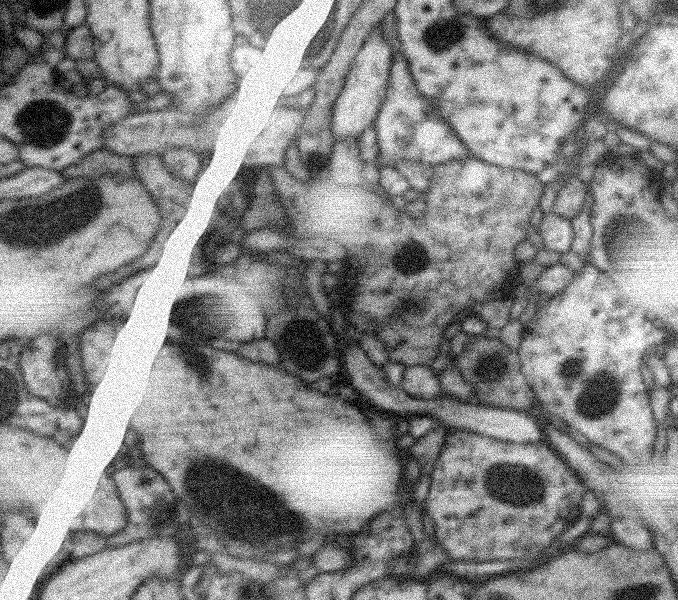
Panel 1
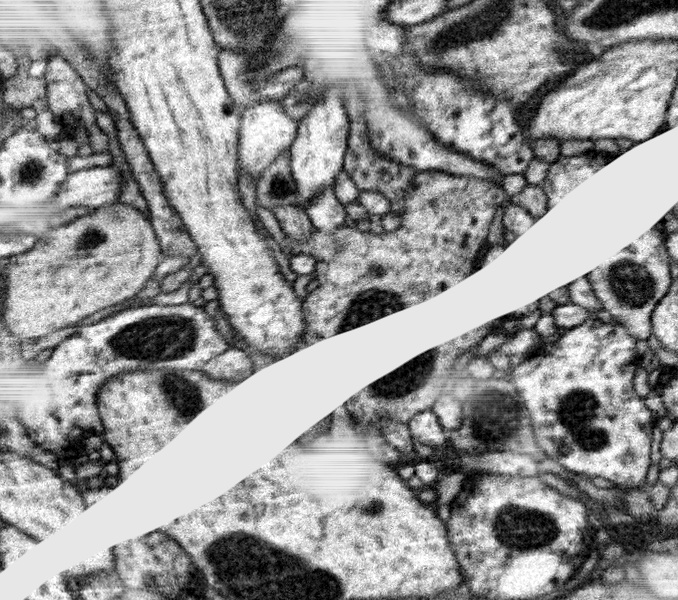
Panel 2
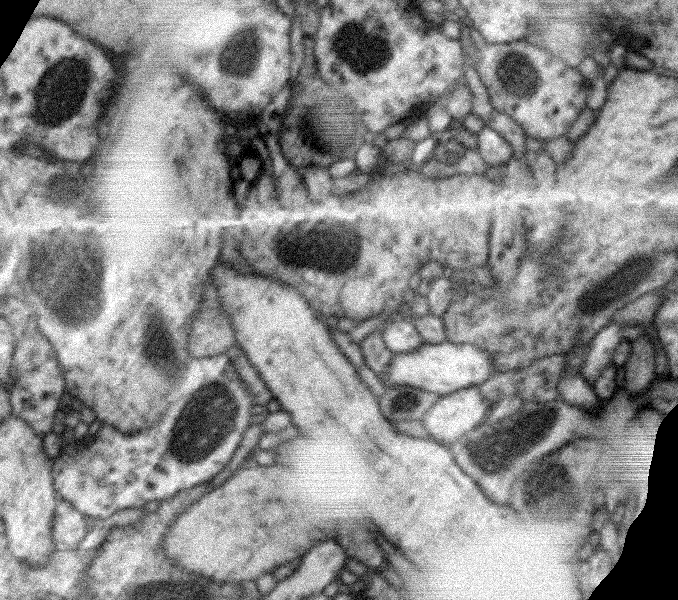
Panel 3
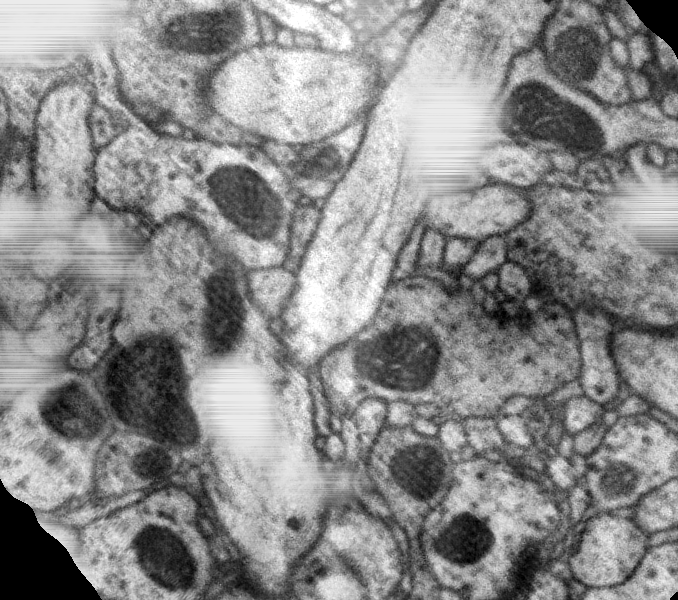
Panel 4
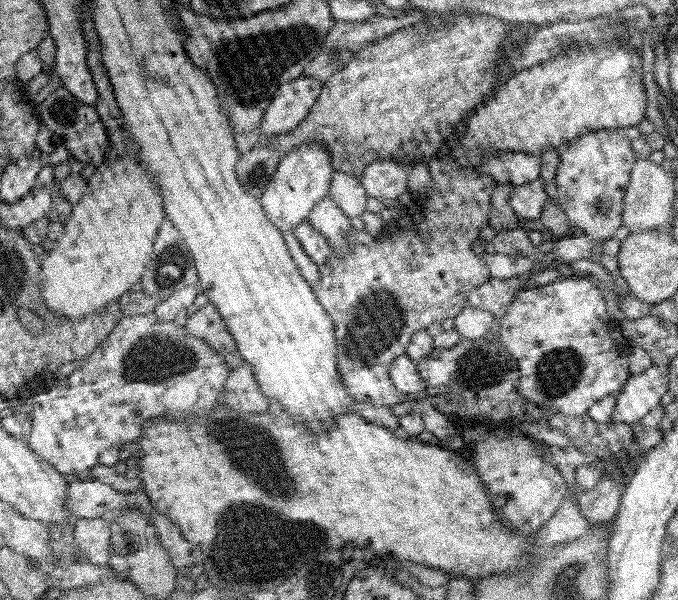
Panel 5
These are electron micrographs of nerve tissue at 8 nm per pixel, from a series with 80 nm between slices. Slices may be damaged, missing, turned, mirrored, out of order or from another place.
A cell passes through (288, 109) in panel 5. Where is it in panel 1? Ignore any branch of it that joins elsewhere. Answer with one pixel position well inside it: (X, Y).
(263, 142)

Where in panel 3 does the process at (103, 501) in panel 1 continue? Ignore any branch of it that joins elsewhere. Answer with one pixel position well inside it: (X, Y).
(21, 485)

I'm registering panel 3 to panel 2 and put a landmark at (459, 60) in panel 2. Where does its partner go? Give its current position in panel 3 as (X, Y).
(593, 273)

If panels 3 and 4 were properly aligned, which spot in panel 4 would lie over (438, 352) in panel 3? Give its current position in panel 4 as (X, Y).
(496, 223)

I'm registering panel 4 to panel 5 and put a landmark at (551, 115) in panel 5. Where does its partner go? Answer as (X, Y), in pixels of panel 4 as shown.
(667, 384)

